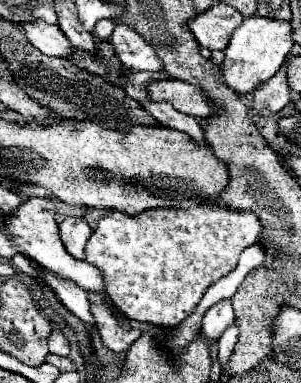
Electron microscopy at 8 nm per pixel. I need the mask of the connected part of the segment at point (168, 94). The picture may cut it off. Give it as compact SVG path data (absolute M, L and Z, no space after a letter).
M157 80L147 84L147 96L149 100L157 102L169 102L173 104L179 112L189 114L189 116L199 116L207 118L211 108L209 102L205 100L205 94L193 88L187 82L181 80Z

